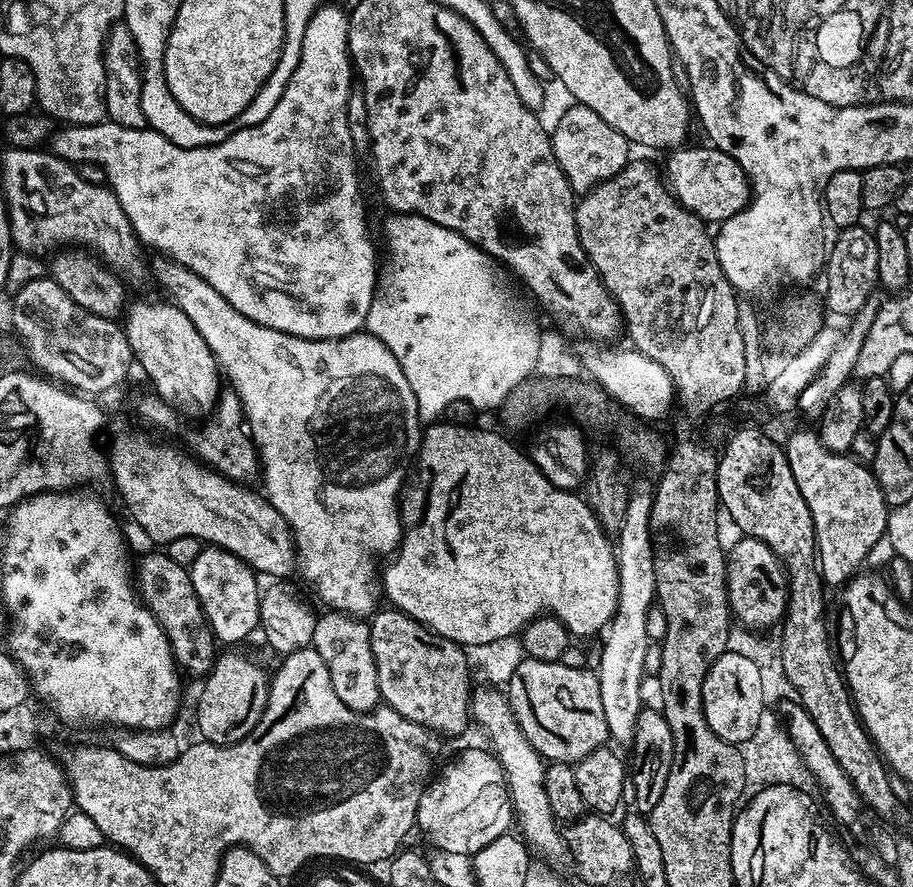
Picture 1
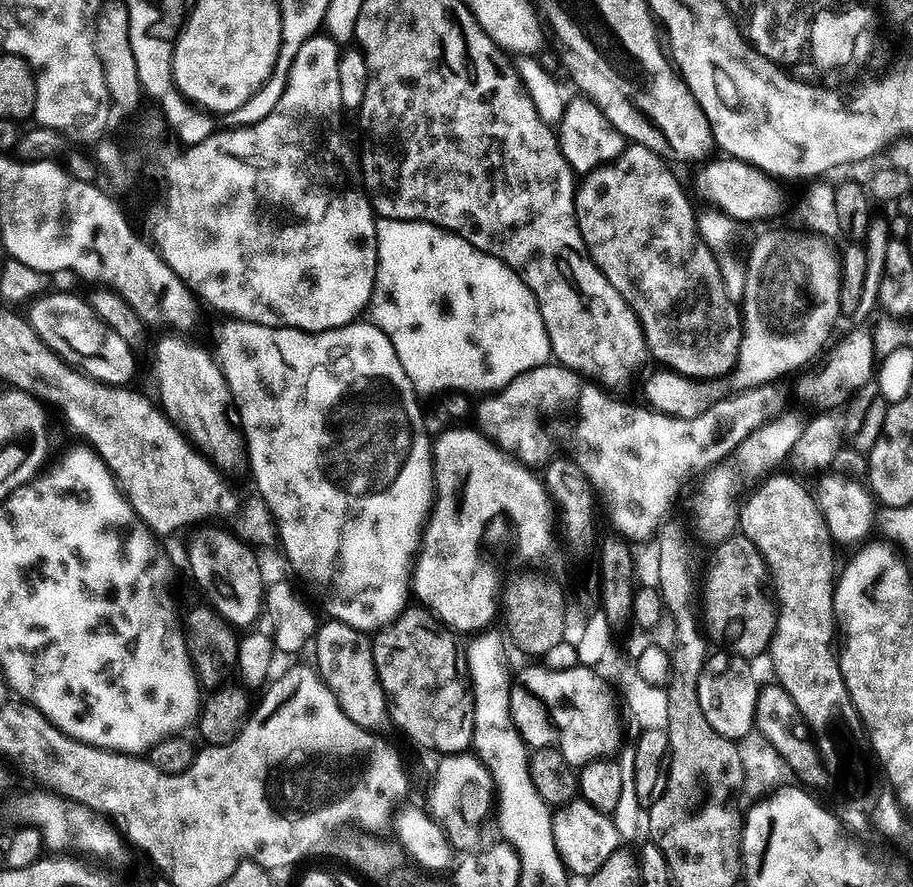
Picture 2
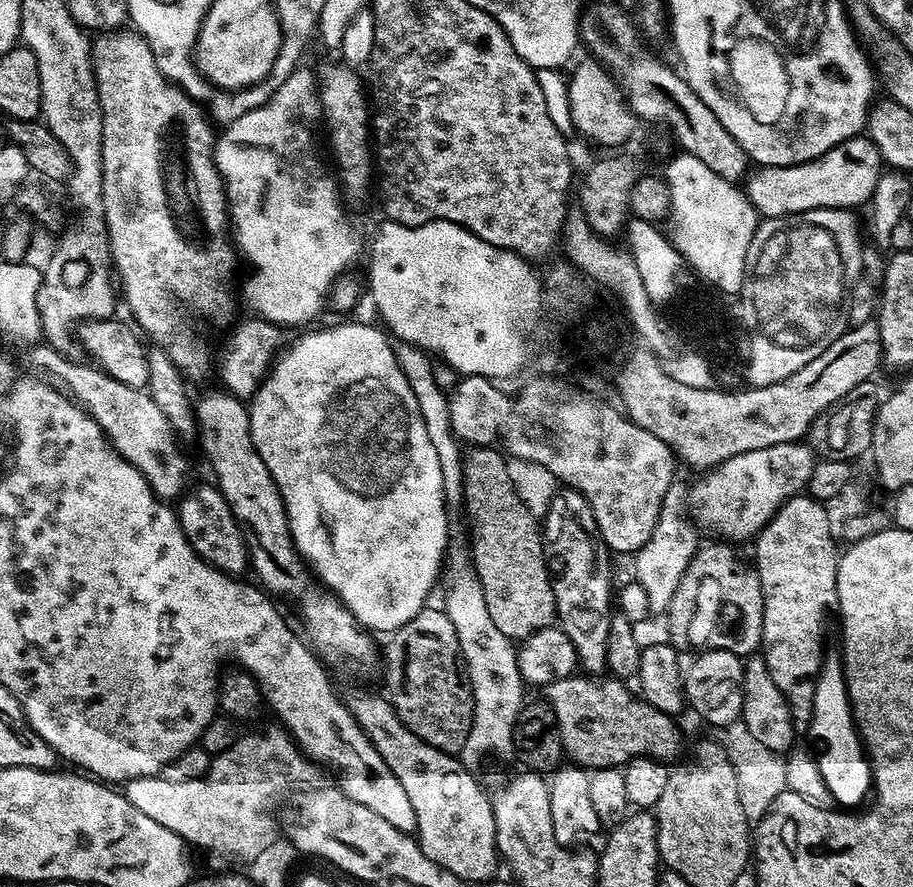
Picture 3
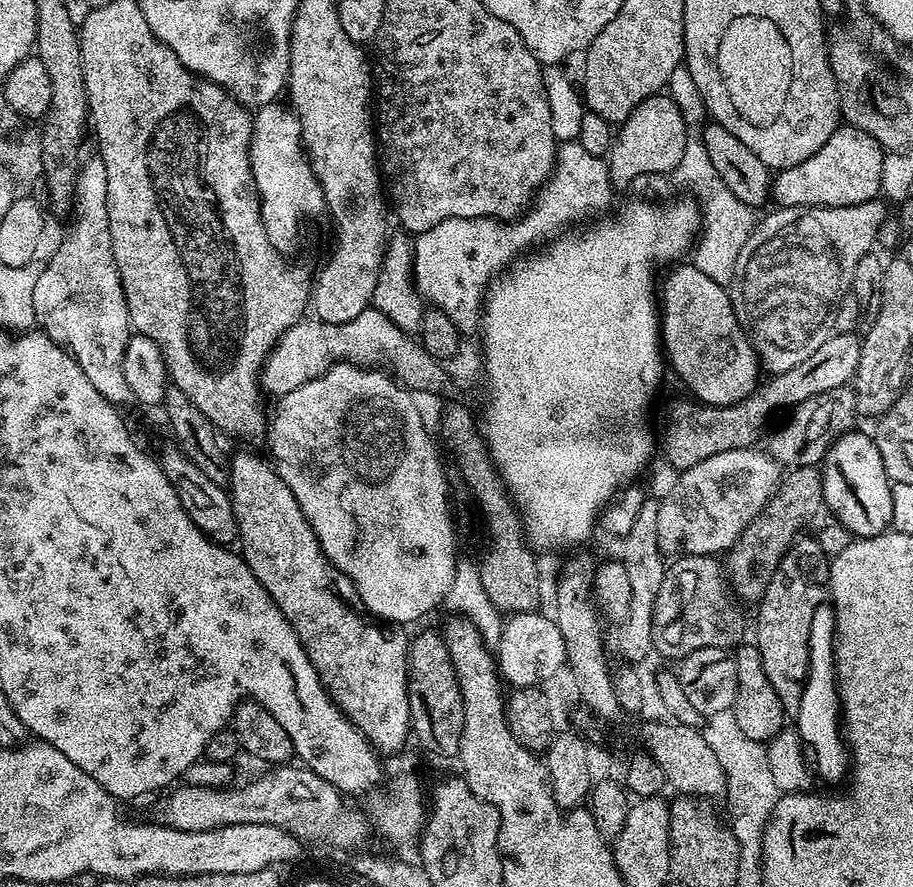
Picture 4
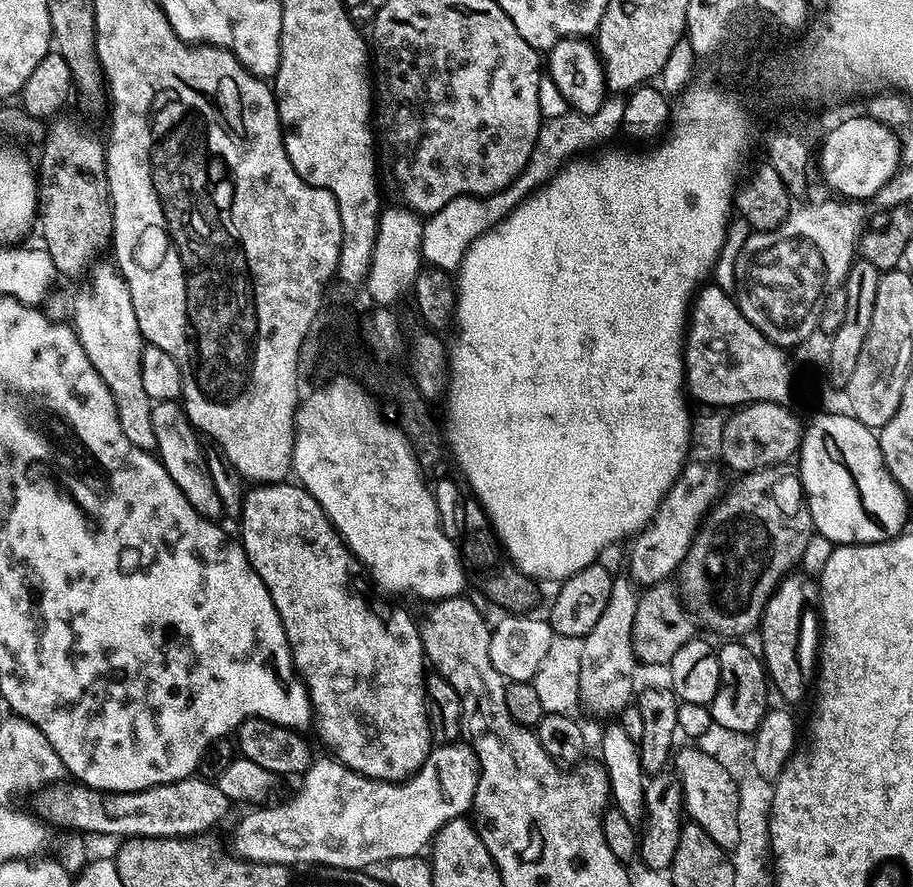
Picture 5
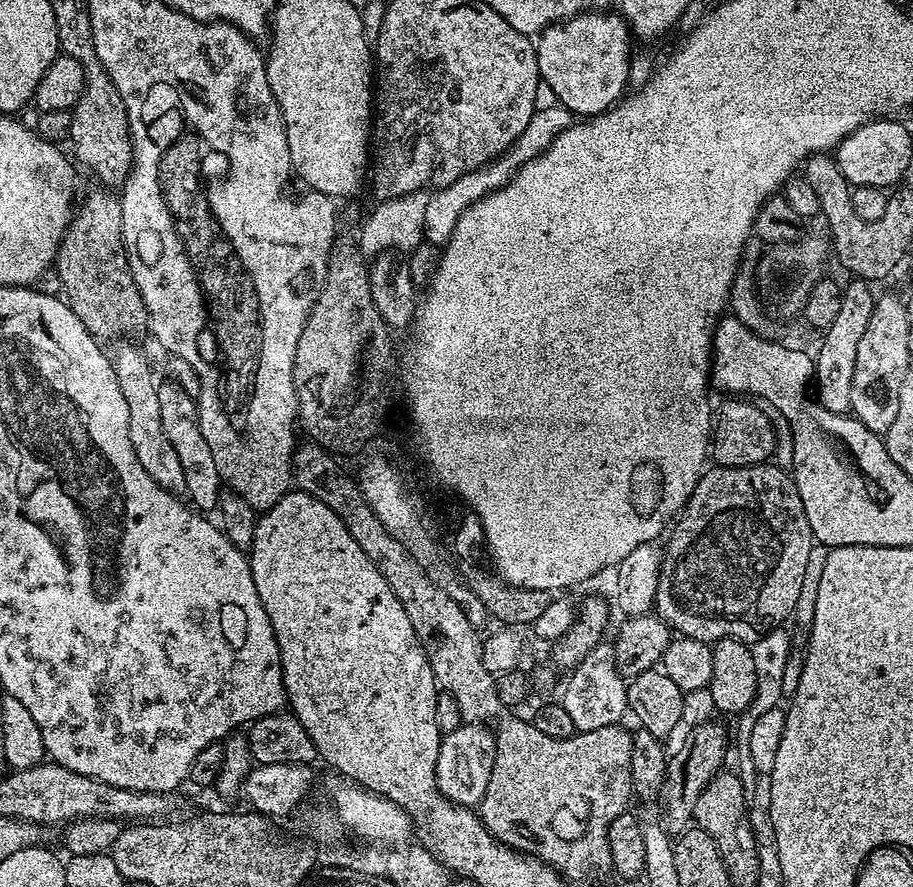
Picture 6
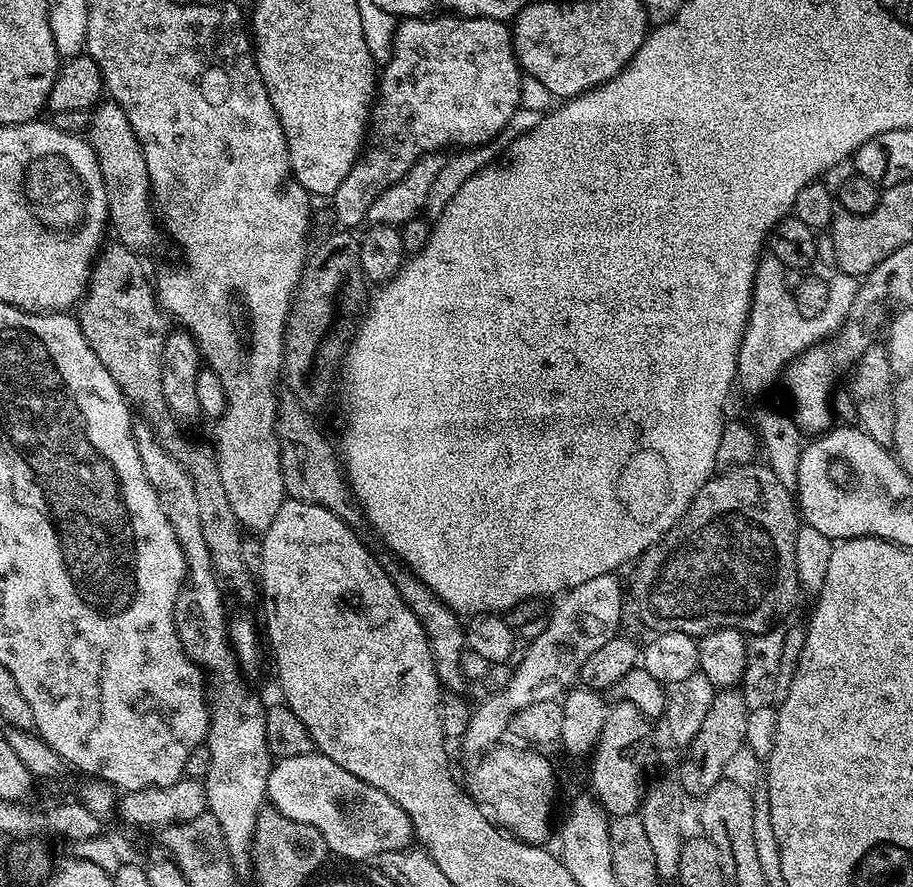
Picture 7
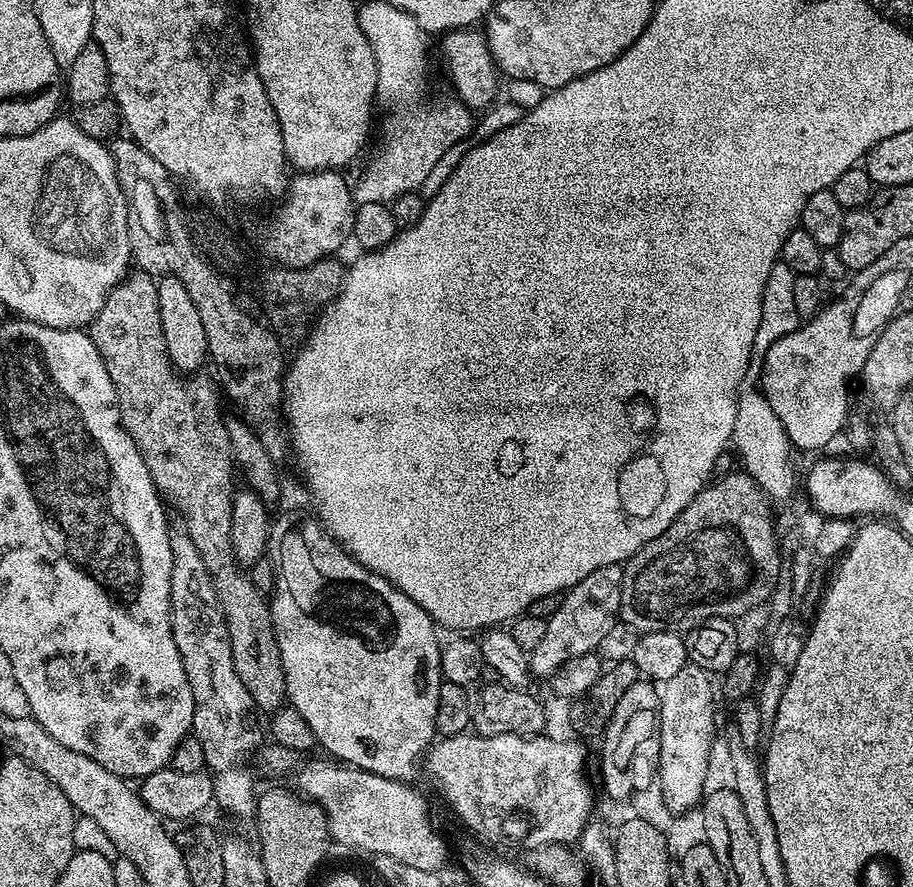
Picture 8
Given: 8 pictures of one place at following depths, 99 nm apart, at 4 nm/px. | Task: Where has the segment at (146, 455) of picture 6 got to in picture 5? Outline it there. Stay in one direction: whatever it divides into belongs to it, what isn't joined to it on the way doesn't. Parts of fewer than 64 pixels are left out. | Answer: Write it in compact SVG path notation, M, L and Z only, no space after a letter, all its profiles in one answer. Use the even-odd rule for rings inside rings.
M93 263L87 273L88 285L76 292L72 300L71 327L82 342L82 350L86 350L86 358L98 370L102 382L110 390L114 398L114 406L118 410L118 422L122 426L122 434L134 442L144 452L155 453L154 422L152 421L153 400L148 397L142 387L142 366L140 355L144 352L146 341L138 330L138 318L134 318L134 302L130 302L130 290L116 269L115 263Z

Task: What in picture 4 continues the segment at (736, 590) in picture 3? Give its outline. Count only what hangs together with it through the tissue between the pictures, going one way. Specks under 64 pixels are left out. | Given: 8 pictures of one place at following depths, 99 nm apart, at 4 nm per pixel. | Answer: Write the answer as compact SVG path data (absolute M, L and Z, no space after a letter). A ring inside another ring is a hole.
M681 555L673 560L676 561L673 564L671 561L656 596L654 628L658 633L659 647L661 644L670 655L683 658L694 650L702 650L706 645L726 649L739 645L742 637L738 633L723 632L723 628L731 626L732 619L739 614L741 607L730 591L725 565L715 555Z

